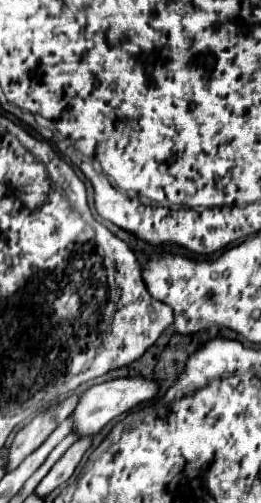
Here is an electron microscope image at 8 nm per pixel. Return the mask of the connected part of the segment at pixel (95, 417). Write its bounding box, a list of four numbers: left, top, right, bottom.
[73,377,159,437]

